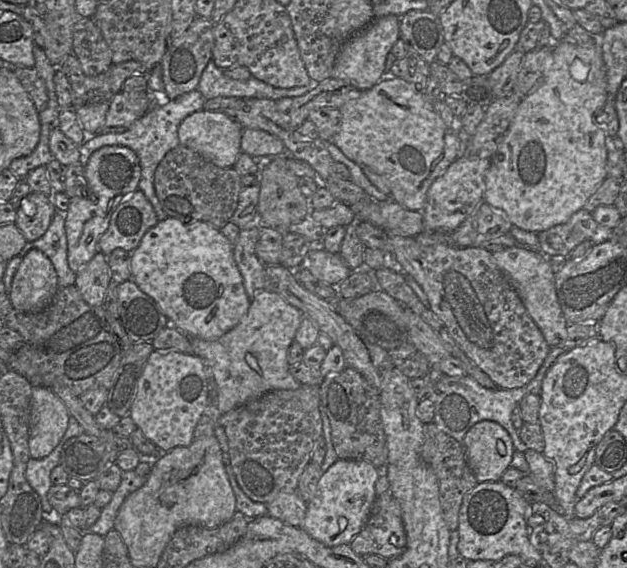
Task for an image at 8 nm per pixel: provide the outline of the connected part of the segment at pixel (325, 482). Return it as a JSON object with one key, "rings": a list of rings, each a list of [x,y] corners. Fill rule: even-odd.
{"rings":[[[338,459],[321,476],[314,497],[307,503],[301,529],[328,547],[350,544],[369,518],[379,476],[380,469],[365,460]]]}

